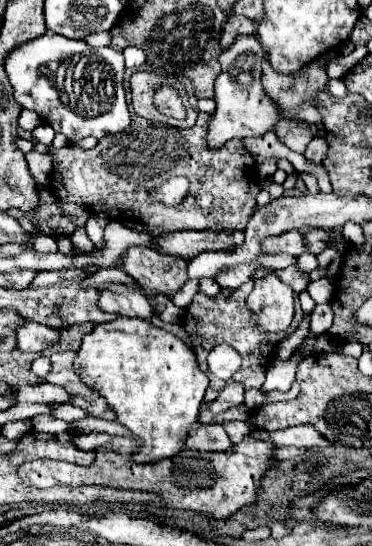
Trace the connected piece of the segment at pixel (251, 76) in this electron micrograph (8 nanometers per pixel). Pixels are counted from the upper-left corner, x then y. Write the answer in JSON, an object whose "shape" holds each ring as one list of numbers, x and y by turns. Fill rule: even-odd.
{"shape":[[239,34,235,42,219,54,221,72,215,80,215,114,211,116,207,142,211,148,223,146,231,138,261,136,283,118,281,110,269,100,261,86,261,66,265,60,265,50,261,48,255,34]]}

